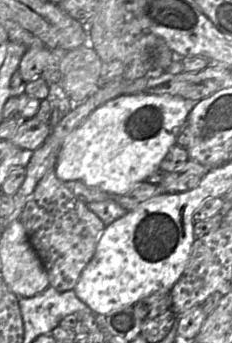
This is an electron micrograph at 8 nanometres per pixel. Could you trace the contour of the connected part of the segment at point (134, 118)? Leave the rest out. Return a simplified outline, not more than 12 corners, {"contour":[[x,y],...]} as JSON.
{"contour":[[124,94],[55,167],[110,196],[160,167],[197,102]]}

